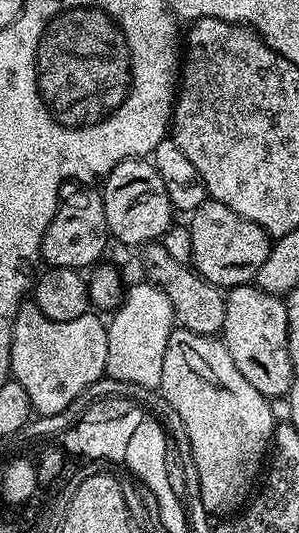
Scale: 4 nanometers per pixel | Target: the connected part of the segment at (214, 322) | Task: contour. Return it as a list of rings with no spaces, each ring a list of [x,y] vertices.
[[[150,243],[140,250],[141,261],[145,264],[144,276],[157,285],[171,299],[176,324],[187,331],[195,331],[204,337],[217,337],[225,318],[225,293],[207,279],[197,276],[189,265],[179,263],[168,253],[163,243]]]

